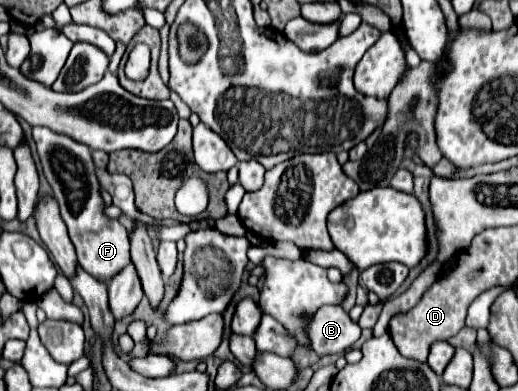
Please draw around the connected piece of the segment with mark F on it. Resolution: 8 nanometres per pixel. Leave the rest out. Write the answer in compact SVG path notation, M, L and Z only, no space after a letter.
M41 126L33 128L33 138L37 144L45 178L53 188L55 200L59 202L61 218L77 250L79 266L87 274L97 278L99 282L107 282L111 276L121 272L131 262L129 238L127 238L125 228L117 220L111 220L103 214L103 200L99 196L99 180L95 176L95 166L93 166L89 148L81 142L71 140L65 134L57 134Z

